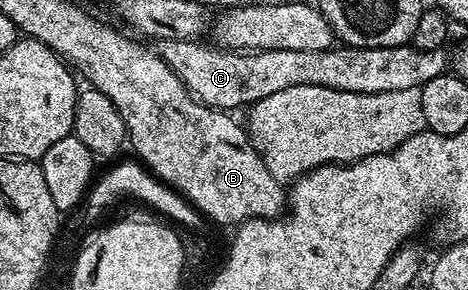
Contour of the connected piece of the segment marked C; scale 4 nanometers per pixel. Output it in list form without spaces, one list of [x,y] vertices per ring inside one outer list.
[[[165,40],[158,45],[157,51],[196,100],[220,110],[246,109],[261,98],[269,98],[269,94],[277,94],[277,90],[289,90],[289,86],[325,86],[353,94],[389,94],[393,90],[420,89],[429,78],[442,76],[449,68],[449,56],[443,48],[417,50],[411,44],[372,48],[332,46],[329,50],[316,52],[233,52],[230,48],[203,43],[199,40]]]

